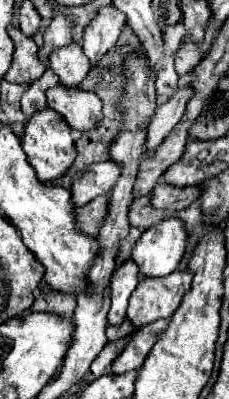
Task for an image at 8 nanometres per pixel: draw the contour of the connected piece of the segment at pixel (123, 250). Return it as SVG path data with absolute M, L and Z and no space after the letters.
M130 228L130 234L126 238L120 240L120 246L118 246L118 256L116 256L116 264L122 264L124 260L130 258L130 252L132 252L132 246L134 242L140 238L140 230L138 228Z

